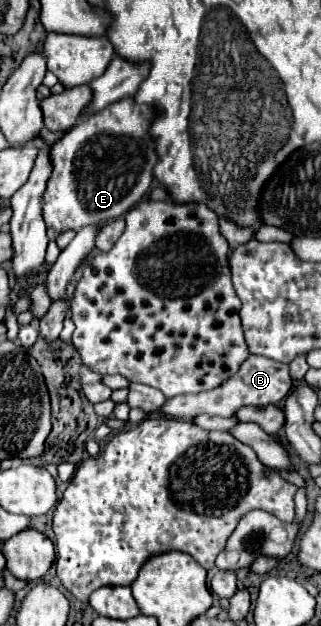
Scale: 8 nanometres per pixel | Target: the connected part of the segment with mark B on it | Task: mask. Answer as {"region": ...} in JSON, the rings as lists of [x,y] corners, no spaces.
{"region":[[[250,354],[248,360],[238,368],[238,372],[234,376],[230,376],[224,384],[220,384],[220,386],[216,386],[214,390],[208,390],[208,392],[182,394],[182,396],[170,398],[164,404],[162,412],[166,416],[184,418],[184,420],[192,420],[196,414],[212,414],[212,416],[230,418],[242,406],[266,406],[266,404],[279,403],[291,392],[293,386],[288,364],[280,364],[276,360]]]}

